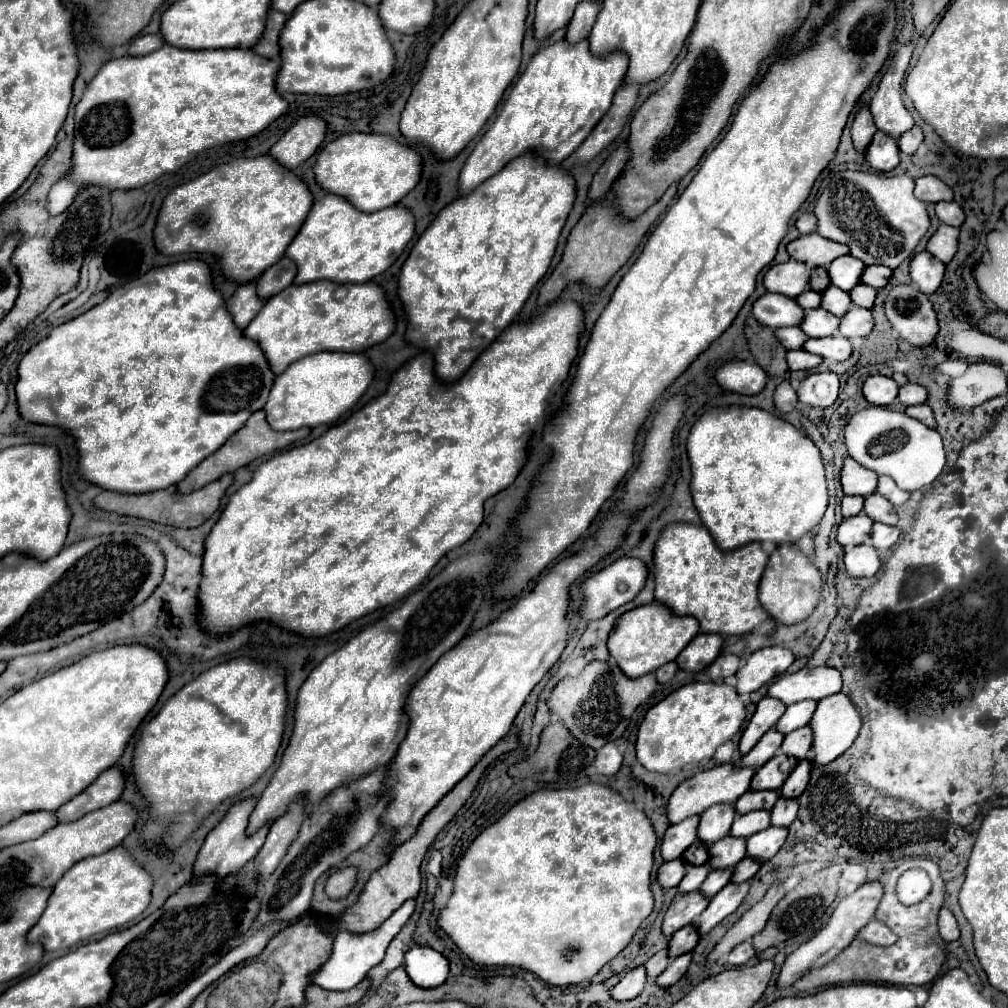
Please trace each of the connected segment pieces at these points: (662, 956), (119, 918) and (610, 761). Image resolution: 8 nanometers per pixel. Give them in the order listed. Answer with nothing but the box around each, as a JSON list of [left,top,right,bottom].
[[645,949,669,983],[27,845,153,951],[593,743,623,777]]

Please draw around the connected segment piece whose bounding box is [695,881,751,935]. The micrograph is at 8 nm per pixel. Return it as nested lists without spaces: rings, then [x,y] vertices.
[[[751,881],[745,883],[729,883],[725,885],[709,903],[709,907],[699,915],[699,919],[695,919],[695,925],[699,929],[701,935],[709,933],[717,923],[721,923],[727,915],[731,915],[741,901],[745,899],[747,891],[749,891]]]

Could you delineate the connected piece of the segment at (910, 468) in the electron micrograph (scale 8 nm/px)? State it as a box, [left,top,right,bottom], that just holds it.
[845,407,945,491]

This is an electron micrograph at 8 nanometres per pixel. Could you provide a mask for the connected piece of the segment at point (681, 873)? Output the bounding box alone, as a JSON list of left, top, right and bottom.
[657,859,685,887]

